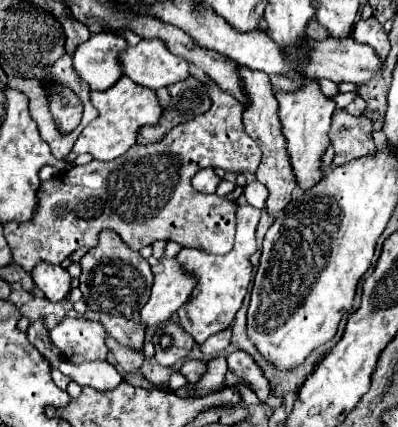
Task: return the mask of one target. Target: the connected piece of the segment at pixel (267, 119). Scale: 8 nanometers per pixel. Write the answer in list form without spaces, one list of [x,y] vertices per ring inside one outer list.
[[[240,69],[240,77],[244,77],[244,89],[248,89],[248,109],[244,111],[244,131],[258,143],[262,149],[262,159],[258,169],[254,171],[256,179],[266,185],[268,199],[266,199],[266,211],[270,215],[276,215],[278,209],[284,209],[284,205],[290,201],[292,191],[296,189],[296,177],[292,173],[292,165],[286,151],[286,139],[282,133],[282,125],[278,119],[278,101],[272,95],[272,87],[266,73],[252,71],[252,69]]]

